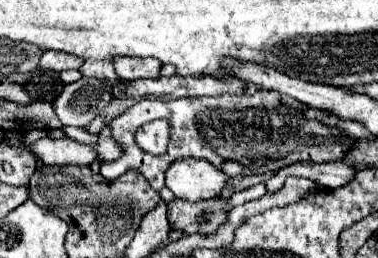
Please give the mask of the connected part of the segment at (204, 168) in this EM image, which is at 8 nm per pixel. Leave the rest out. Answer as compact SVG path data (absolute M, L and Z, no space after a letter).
M183 158L175 160L165 172L165 186L175 198L199 202L221 196L223 190L229 188L229 176L207 160Z

